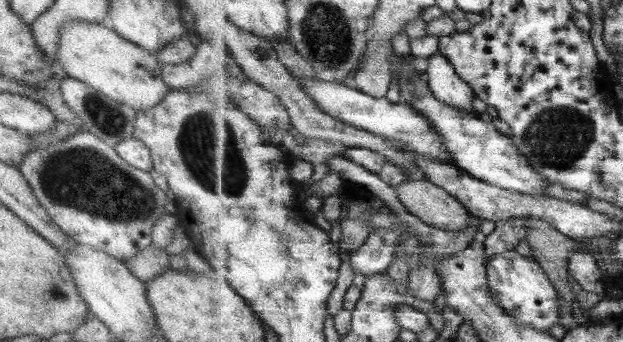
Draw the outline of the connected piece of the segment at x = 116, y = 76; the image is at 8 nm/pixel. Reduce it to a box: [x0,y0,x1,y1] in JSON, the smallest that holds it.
[56,20,168,112]

